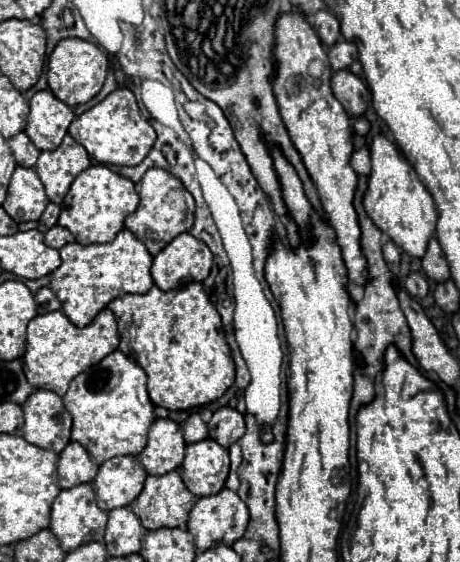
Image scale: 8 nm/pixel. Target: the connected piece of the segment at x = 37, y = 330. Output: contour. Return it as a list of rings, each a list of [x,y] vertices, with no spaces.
[[[102,309],[86,327],[76,327],[62,311],[36,315],[28,323],[28,339],[24,353],[24,375],[34,389],[48,389],[64,395],[70,381],[84,369],[100,363],[108,353],[118,349],[116,317],[110,309]]]

